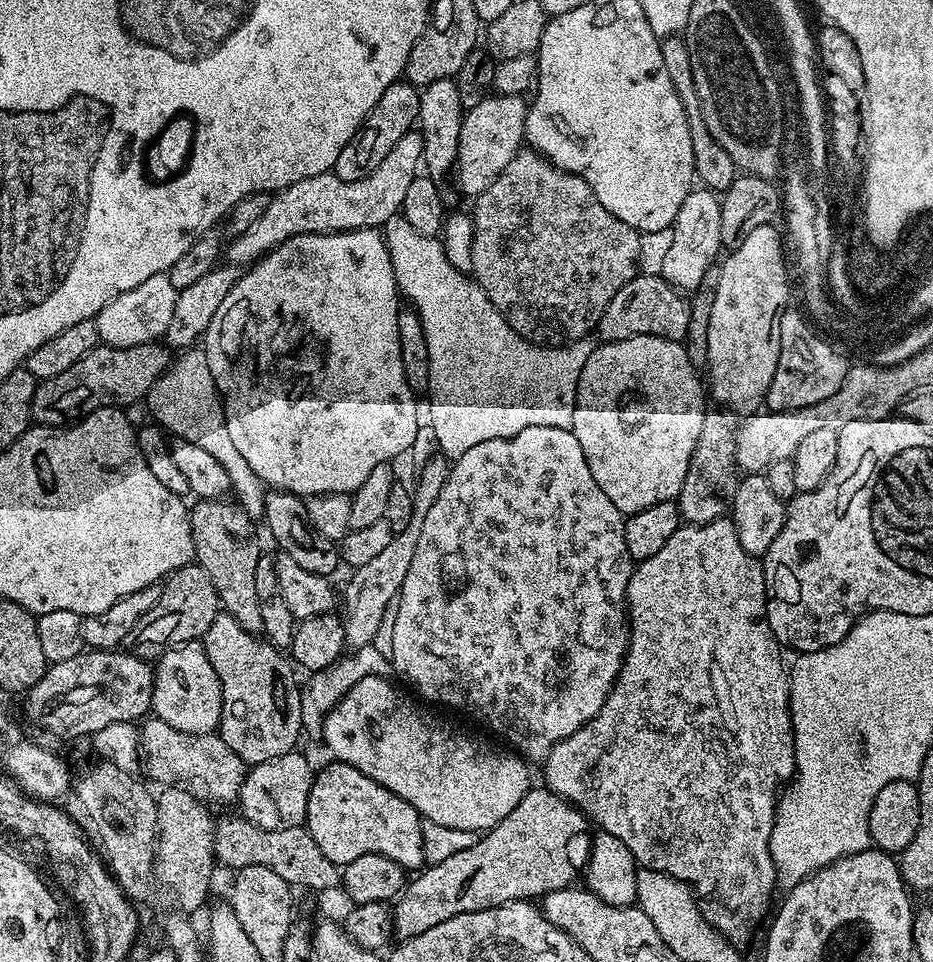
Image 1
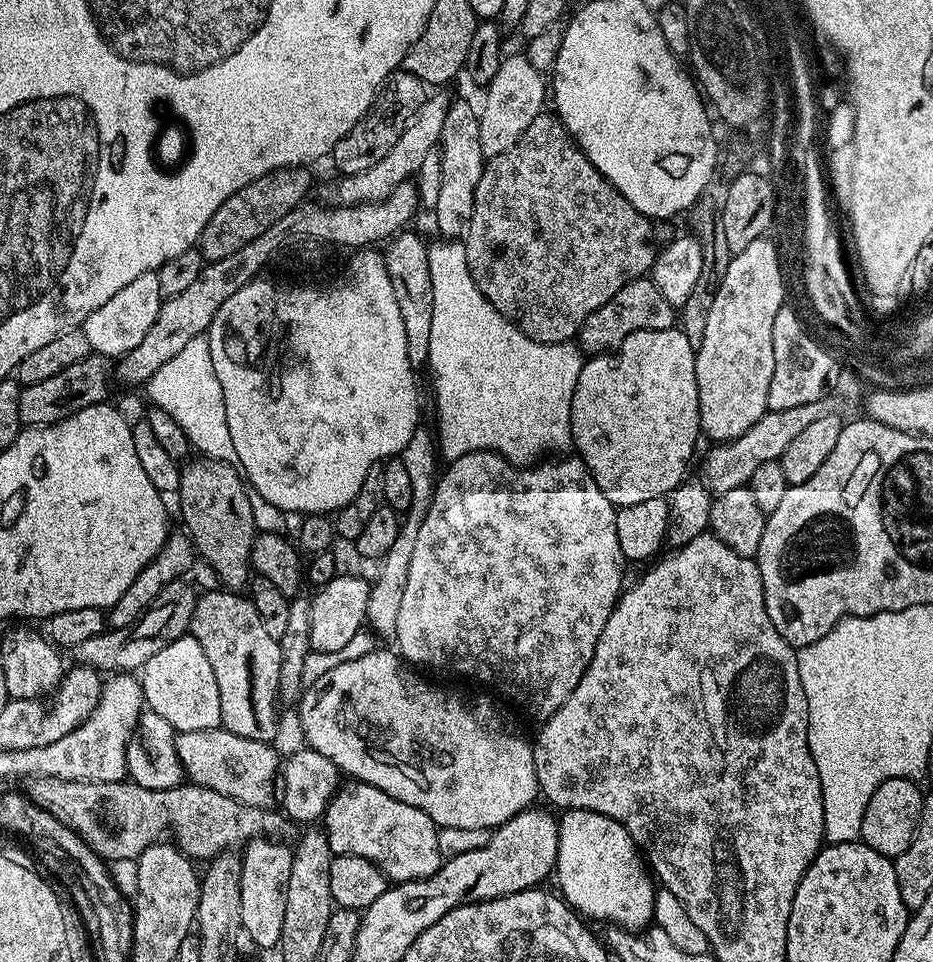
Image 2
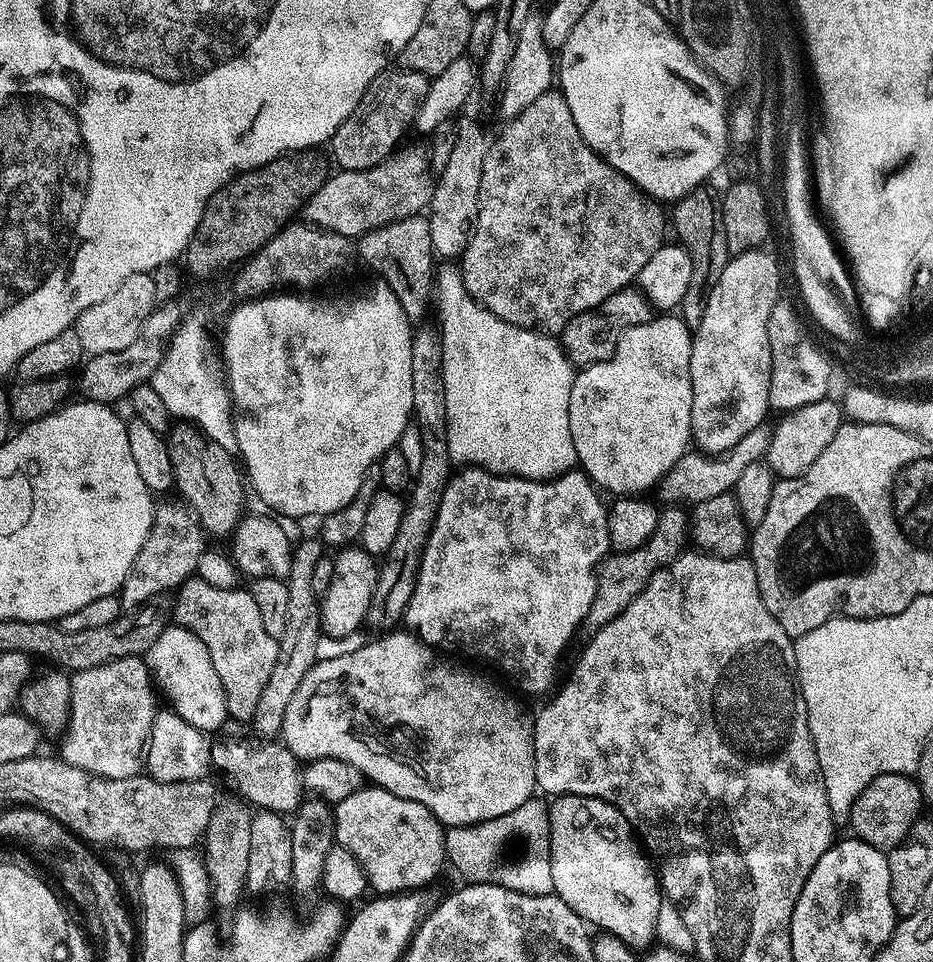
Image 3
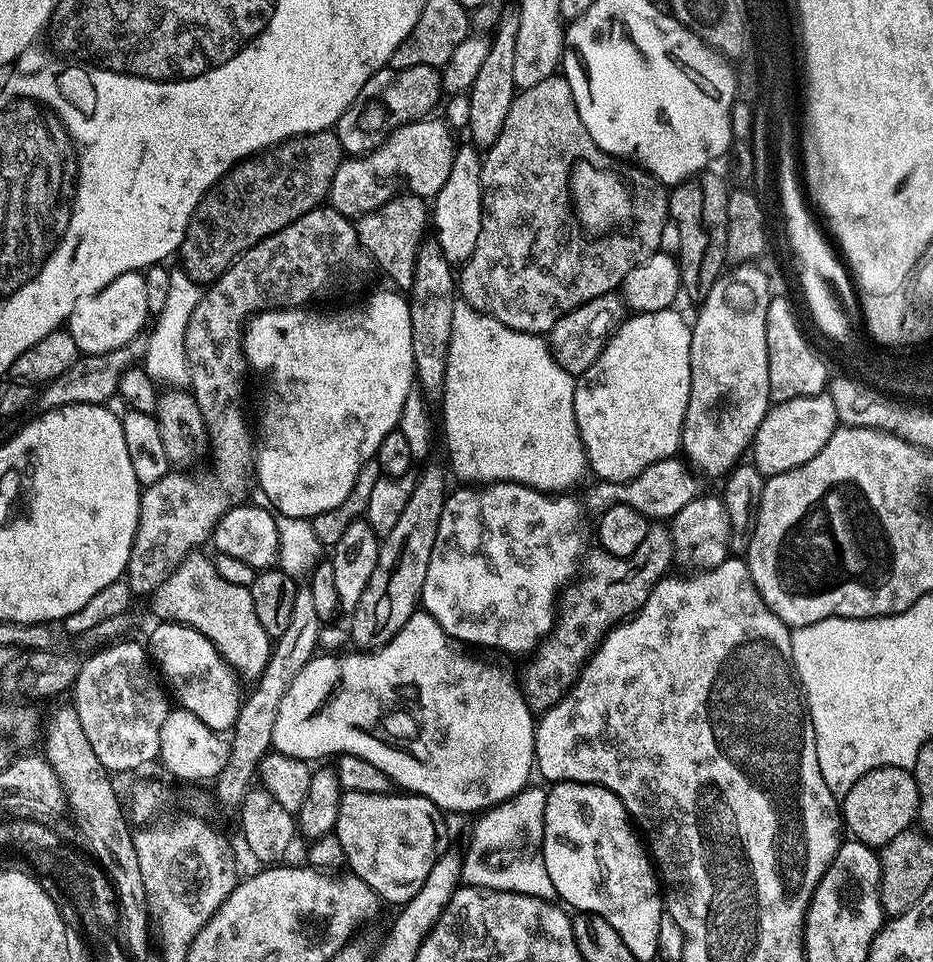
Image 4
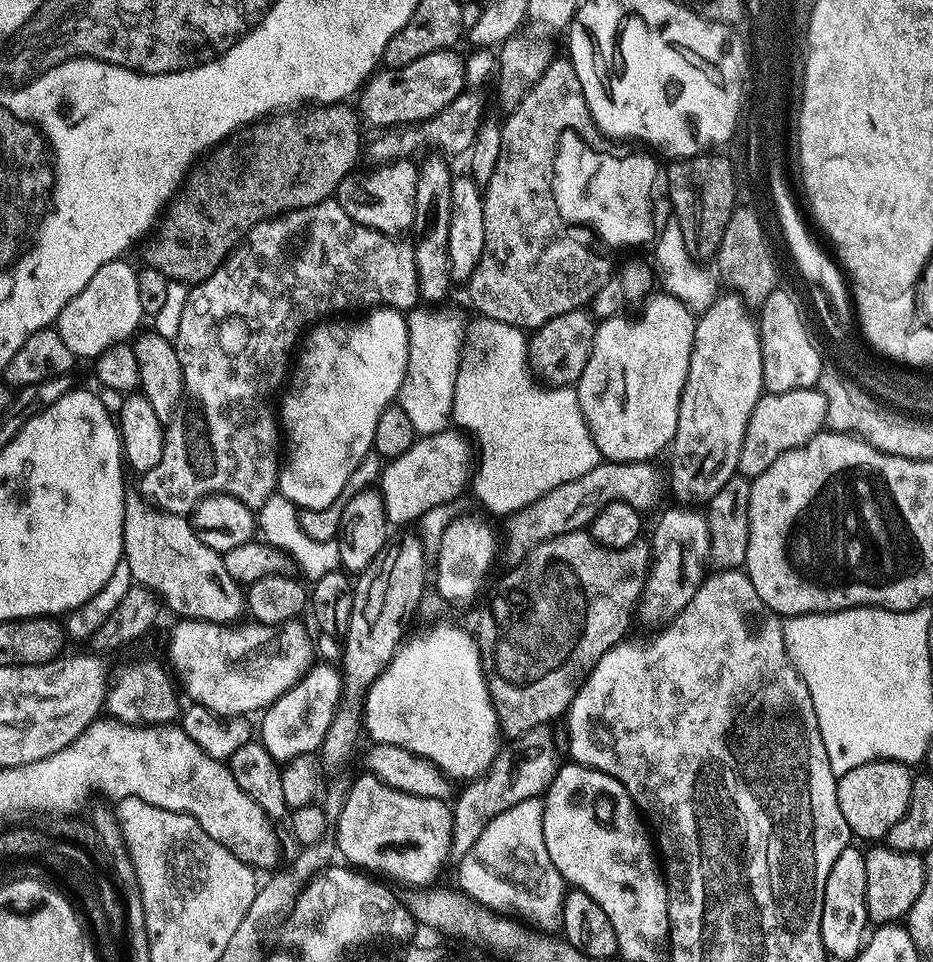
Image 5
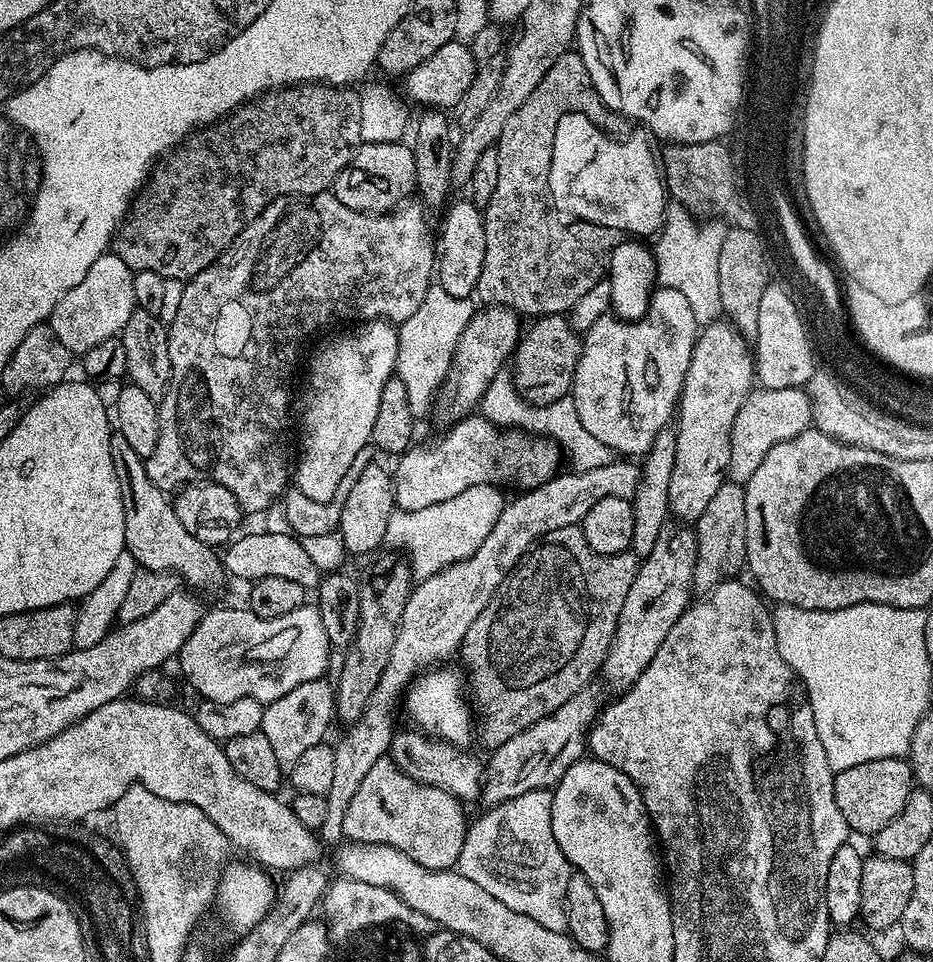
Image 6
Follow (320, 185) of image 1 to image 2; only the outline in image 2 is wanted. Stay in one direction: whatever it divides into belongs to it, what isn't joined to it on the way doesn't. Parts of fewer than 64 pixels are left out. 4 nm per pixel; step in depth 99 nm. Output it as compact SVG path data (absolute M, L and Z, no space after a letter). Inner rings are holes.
M444 90L433 92L436 92L433 96L432 93L425 95L422 106L418 106L414 118L410 118L410 122L406 122L406 130L402 130L398 142L394 142L394 146L390 146L390 150L386 154L386 158L382 158L382 162L370 166L370 170L365 172L359 172L353 176L340 176L337 179L335 200L337 205L347 206L357 202L382 200L385 196L389 196L397 186L407 184L415 177L416 171L422 166L422 161L426 159L427 152L439 145L442 126L446 122L446 110L450 103L450 96L447 96L444 93L447 91Z

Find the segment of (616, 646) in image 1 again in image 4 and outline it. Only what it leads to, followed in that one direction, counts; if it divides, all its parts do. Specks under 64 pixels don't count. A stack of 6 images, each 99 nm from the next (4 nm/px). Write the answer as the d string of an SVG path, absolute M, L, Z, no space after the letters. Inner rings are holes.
M485 484L483 486L460 486L460 489L449 491L446 502L442 506L442 518L438 518L438 534L434 538L434 550L430 554L430 566L426 566L426 582L422 586L422 594L420 595L422 601L423 611L428 612L435 618L442 626L445 633L455 641L468 644L481 644L484 648L501 648L504 652L525 652L531 653L536 645L544 639L552 630L554 623L554 613L558 607L558 597L562 591L562 587L567 585L573 579L573 576L578 570L578 561L581 559L582 551L580 552L580 512L582 513L582 504L579 499L576 500L572 494L549 494L547 492L539 492L533 488L527 488L524 484Z

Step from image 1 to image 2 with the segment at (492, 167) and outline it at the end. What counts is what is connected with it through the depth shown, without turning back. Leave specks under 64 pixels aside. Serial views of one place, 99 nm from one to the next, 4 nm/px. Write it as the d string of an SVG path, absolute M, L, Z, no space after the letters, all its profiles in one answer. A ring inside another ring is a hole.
M524 54L519 56L505 55L500 63L497 76L486 86L484 105L479 105L478 142L482 142L482 154L491 158L510 150L518 138L545 111L546 80L542 72L535 69Z

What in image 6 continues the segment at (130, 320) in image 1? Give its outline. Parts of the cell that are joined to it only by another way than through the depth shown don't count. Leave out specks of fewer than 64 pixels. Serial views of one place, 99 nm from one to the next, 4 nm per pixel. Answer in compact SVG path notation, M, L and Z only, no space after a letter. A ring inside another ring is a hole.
M109 250L86 270L86 278L74 286L74 290L66 290L66 294L54 306L50 317L50 327L58 334L58 342L66 346L74 354L88 352L98 342L106 342L119 337L126 326L130 314L137 311L134 298L134 282L132 269Z

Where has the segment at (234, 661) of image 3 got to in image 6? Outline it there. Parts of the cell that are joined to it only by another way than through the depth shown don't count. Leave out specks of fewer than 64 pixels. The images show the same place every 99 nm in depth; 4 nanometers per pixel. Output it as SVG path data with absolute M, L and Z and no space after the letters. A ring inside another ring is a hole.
M119 434L110 438L110 458L114 462L114 474L122 494L124 547L135 558L137 565L150 572L175 574L183 583L185 580L189 584L185 584L189 589L214 591L226 579L217 549L211 544L198 542L198 538L194 538L194 534L178 522L173 501L161 488L154 486L150 474L146 474L145 457L134 454L133 447Z

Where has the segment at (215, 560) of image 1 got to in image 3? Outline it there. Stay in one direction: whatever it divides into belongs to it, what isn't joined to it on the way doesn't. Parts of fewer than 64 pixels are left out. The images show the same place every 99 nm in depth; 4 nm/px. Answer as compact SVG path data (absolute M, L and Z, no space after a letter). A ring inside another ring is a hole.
M192 422L173 423L166 439L170 462L174 466L175 491L178 490L185 496L181 497L200 521L200 527L209 537L224 535L227 537L235 532L245 511L243 508L246 484L237 461L235 459L232 461L228 457L231 456L229 449L213 444Z

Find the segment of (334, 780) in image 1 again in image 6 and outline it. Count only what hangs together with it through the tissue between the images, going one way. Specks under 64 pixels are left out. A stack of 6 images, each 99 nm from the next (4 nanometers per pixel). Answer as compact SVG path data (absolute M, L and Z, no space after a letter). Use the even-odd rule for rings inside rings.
M390 758L374 762L370 770L366 770L366 778L362 778L362 786L358 786L358 794L350 798L342 818L342 836L345 841L354 844L385 844L394 850L402 850L414 862L426 866L430 870L452 870L457 867L462 854L462 842L468 832L469 821L464 821L465 805L454 794L445 788L430 786L410 778Z

